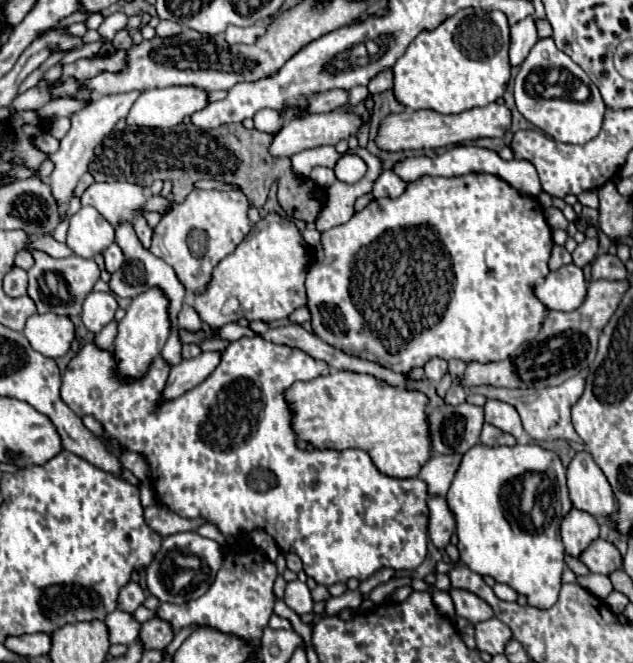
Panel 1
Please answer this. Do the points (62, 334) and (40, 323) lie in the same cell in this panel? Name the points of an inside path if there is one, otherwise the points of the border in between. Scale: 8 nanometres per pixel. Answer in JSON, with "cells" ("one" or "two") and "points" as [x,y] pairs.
{"cells":"one","points":[[63,332]]}

